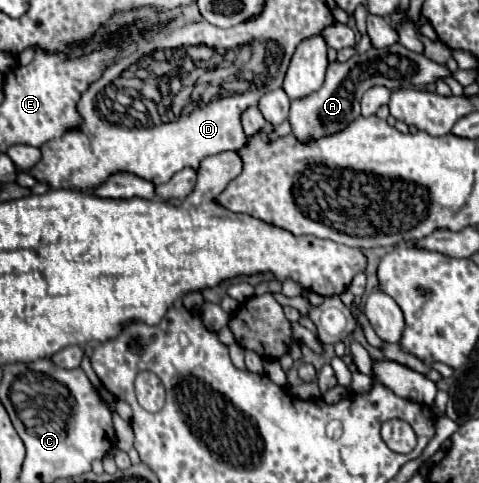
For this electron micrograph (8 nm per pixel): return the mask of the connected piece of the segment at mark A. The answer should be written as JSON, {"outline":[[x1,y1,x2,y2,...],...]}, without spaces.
{"outline":[[393,44,383,50,371,46,363,54,353,54,347,62,337,62,337,60,331,62,327,68,323,86,317,92,291,102,289,122,291,122,293,134,299,140,307,140,309,136,329,136,333,132,339,132,361,114,361,108,359,108,361,96,373,86,385,86,389,90,413,88,413,86,435,82,449,74,451,72,447,70,447,66,439,66,431,62,429,58,425,58,423,54,415,54,401,44]]}

